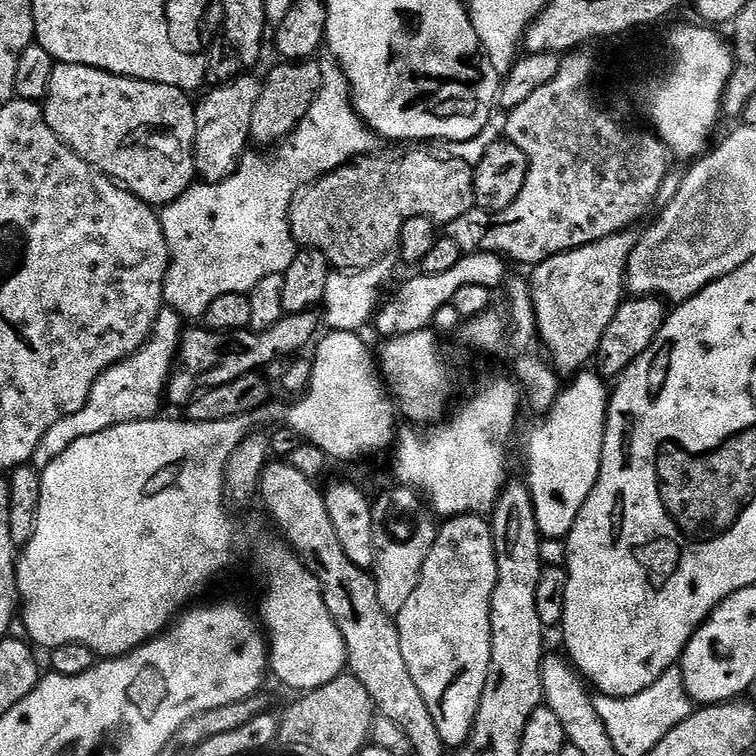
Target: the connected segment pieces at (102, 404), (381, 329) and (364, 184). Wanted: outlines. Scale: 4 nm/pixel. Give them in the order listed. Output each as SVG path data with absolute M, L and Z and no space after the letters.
M165 306L158 314L154 322L152 337L148 343L135 352L130 358L110 366L94 382L90 390L90 398L86 398L86 406L78 410L78 414L70 414L62 418L62 422L57 422L55 426L50 426L46 430L46 435L42 437L42 442L38 442L38 450L34 450L31 458L33 468L43 470L54 462L78 438L90 438L90 434L102 434L102 430L110 430L119 424L129 424L135 420L150 420L157 415L156 412L166 400L166 389L168 379L172 373L172 365L176 362L176 351L180 349L180 338L186 331L185 321L173 308Z
M470 252L461 255L458 263L443 274L426 274L425 276L413 274L397 290L396 296L390 297L388 301L385 299L377 307L374 315L377 334L380 338L391 338L431 329L438 310L449 307L454 294L458 294L462 286L486 286L493 290L499 289L499 284L501 283L501 287L509 279L510 273L507 266L509 267L505 257L493 252Z
M408 152L404 157L400 156L380 156L381 154L369 154L360 157L359 160L353 160L350 164L343 164L338 170L327 172L319 180L312 181L307 188L303 189L292 201L292 208L288 212L288 225L292 231L292 237L296 239L297 245L301 249L313 248L322 254L326 254L329 265L336 270L359 270L374 266L379 259L391 253L397 247L400 239L400 231L405 220L410 218L430 218L433 224L437 226L446 226L454 222L454 218L462 218L462 214L473 211L476 208L476 199L474 198L474 168L467 160L453 158L453 160L443 160L440 156L435 156L432 152Z

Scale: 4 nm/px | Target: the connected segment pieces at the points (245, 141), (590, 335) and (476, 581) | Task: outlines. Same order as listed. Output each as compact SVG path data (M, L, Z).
M241 74L229 84L208 90L196 104L196 175L203 183L217 184L238 170L240 160L249 151L252 131L250 122L254 118L254 105L258 102L261 81L252 74Z
M634 233L610 234L610 238L563 252L531 269L538 334L552 368L561 377L571 378L595 361L602 334L606 334L606 326L626 299L628 259L638 239Z
M480 514L445 519L439 525L430 554L426 554L418 587L394 618L398 638L402 642L402 658L406 658L410 678L414 678L414 686L418 686L422 698L426 698L434 726L438 726L438 734L448 750L464 747L476 721L478 706L482 702L482 690L486 690L492 649L490 606L497 582L498 568L494 558L491 523Z

